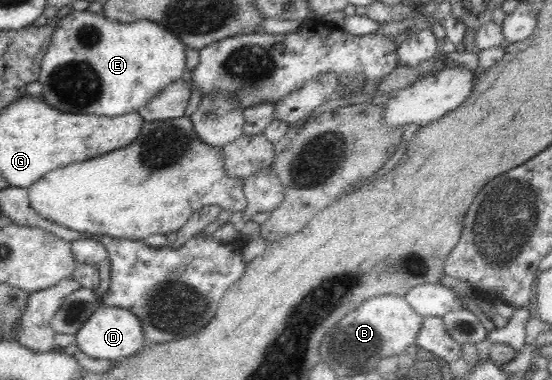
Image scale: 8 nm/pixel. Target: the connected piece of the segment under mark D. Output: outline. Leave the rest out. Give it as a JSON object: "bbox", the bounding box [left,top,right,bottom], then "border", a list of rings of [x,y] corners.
{"bbox":[74,304,146,362],"border":[[[102,304],[82,324],[82,328],[76,332],[75,336],[76,344],[74,348],[82,350],[86,356],[110,359],[114,362],[132,356],[146,345],[140,321],[132,311]]]}

